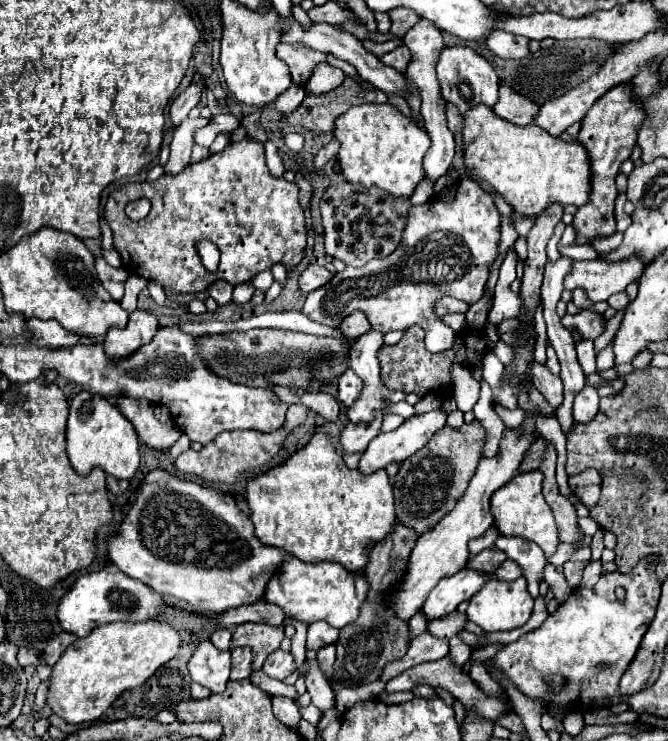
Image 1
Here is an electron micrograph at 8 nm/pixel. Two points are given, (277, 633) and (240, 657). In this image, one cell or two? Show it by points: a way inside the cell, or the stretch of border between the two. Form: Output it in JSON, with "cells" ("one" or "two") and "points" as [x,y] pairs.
{"cells":"two","points":[[230,649],[235,649],[238,647],[249,647],[250,651],[253,651],[254,654],[252,659],[252,667],[254,671]]}

